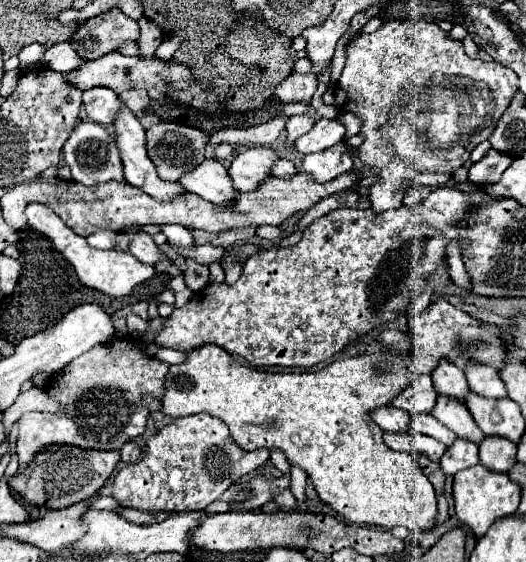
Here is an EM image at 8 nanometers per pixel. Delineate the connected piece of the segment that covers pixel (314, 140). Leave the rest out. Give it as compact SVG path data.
M318 119L316 125L302 135L296 141L296 149L306 155L306 153L316 153L316 151L324 151L330 145L336 145L344 139L344 125L338 123L336 119Z

